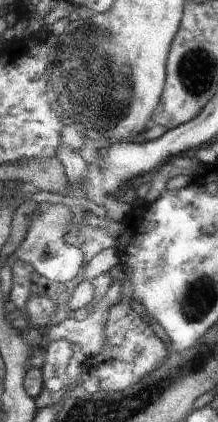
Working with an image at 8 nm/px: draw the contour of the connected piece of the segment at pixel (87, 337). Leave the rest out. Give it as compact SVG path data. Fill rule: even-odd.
M120 279L120 283L111 283L106 295L96 305L96 311L88 314L86 319L78 321L75 318L66 318L56 325L50 325L48 333L46 333L48 343L59 339L76 343L88 360L96 357L98 353L102 353L104 343L106 343L108 311L110 311L112 305L118 303L123 290L123 282L124 279Z

